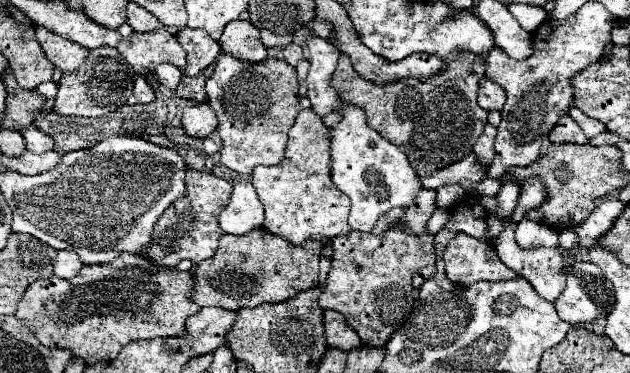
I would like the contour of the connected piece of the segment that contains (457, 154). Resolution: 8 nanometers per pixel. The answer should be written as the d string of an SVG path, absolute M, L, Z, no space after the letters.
M341 54L331 78L331 84L347 102L363 106L369 126L407 154L407 160L419 180L465 158L487 124L487 112L477 104L477 84L485 74L483 60L473 58L473 54L451 54L443 58L443 62L445 70L425 82L403 78L379 86L361 78L353 70L349 56Z

